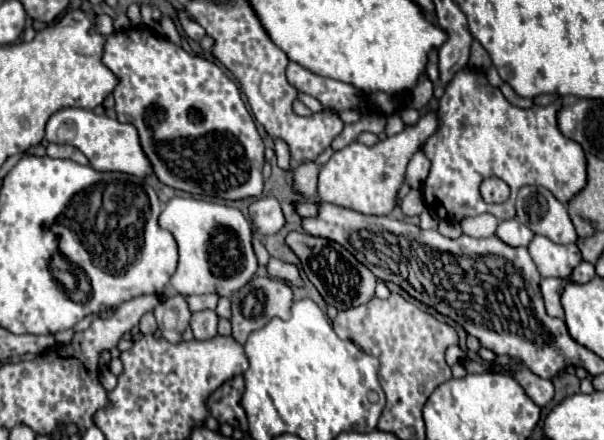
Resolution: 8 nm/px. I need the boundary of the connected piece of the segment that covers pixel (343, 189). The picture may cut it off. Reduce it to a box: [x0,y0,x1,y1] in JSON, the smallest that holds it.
[318,112,438,216]

